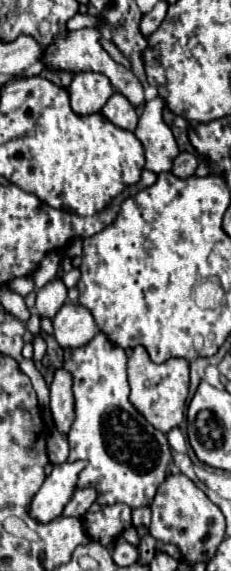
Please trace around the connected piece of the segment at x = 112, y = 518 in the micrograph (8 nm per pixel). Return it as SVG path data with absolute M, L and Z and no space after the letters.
M117 503L115 507L103 507L97 513L87 513L83 517L85 533L101 543L107 549L113 549L115 539L123 533L123 529L132 524L132 509L128 505Z

